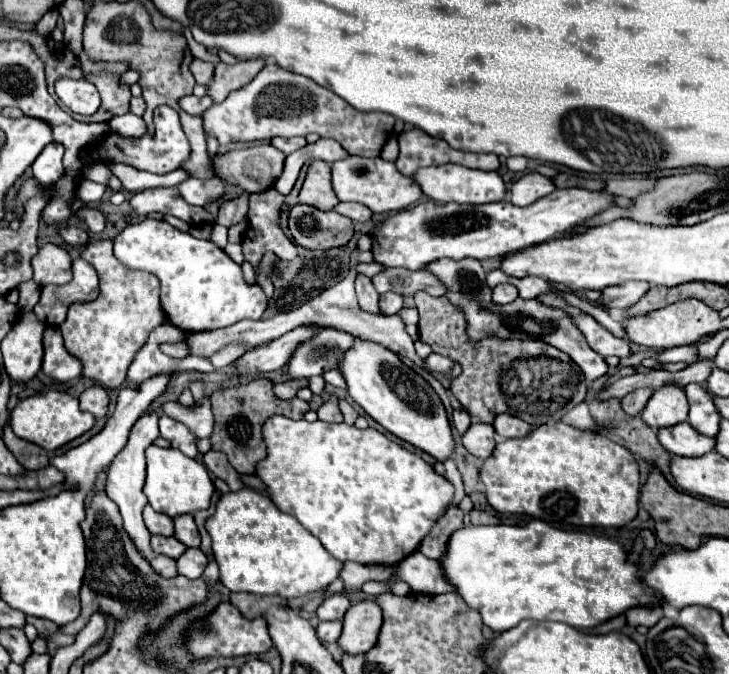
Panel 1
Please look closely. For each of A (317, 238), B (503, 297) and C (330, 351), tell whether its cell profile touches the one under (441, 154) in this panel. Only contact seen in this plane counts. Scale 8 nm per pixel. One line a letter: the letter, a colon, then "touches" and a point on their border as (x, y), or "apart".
A: apart
B: apart
C: apart

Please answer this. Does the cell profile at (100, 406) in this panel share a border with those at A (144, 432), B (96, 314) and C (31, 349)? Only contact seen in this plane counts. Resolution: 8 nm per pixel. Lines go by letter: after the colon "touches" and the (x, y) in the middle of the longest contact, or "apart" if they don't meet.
A: apart
B: touches (101, 385)
C: apart

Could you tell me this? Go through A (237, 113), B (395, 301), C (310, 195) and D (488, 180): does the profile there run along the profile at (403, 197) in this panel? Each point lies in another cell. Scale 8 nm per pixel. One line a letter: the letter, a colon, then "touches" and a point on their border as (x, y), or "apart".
A: touches (363, 155)
B: apart
C: touches (332, 186)
D: touches (418, 185)

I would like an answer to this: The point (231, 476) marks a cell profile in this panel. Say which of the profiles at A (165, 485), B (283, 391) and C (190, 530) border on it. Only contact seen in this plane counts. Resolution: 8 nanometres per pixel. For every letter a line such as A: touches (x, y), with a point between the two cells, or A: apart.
A: touches (207, 470)
B: apart
C: apart

